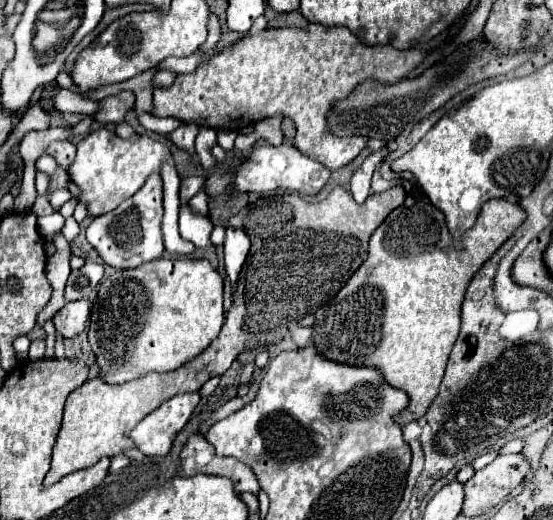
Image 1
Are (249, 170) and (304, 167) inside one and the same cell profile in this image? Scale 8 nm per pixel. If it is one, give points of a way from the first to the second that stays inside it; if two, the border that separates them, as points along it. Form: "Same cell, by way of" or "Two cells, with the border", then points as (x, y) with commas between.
Same cell, by way of (276, 175)

